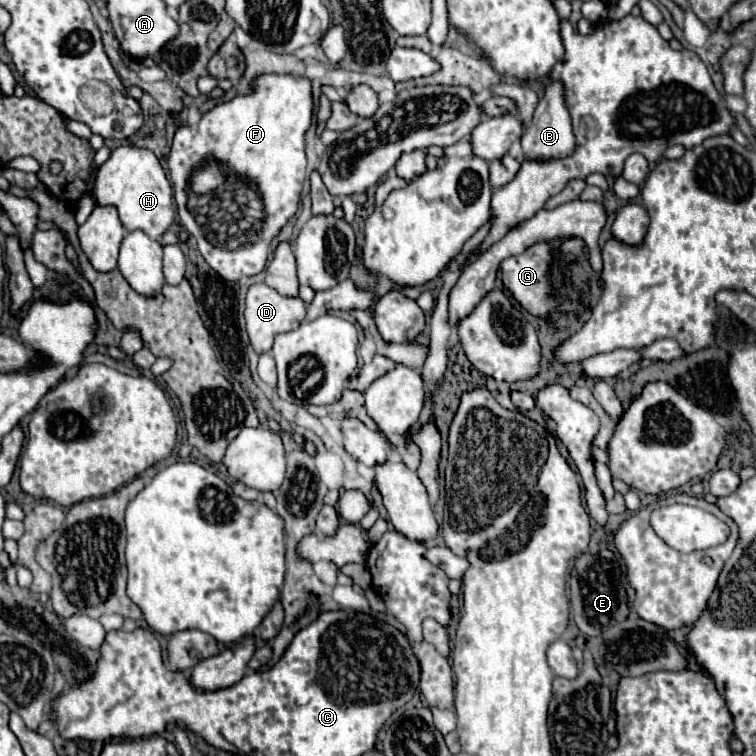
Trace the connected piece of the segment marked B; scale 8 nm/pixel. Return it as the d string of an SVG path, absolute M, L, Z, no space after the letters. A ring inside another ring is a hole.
M552 81L546 87L544 97L540 99L532 123L526 127L522 135L522 149L528 159L552 159L552 157L568 157L574 151L574 133L570 123L570 113L564 105L564 85L560 81Z

